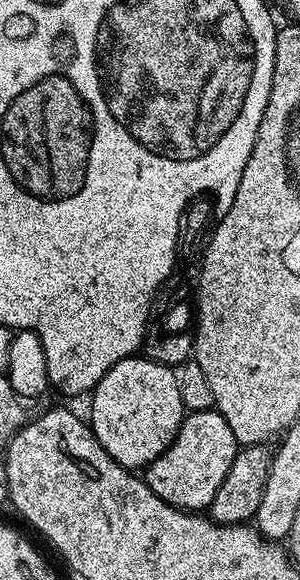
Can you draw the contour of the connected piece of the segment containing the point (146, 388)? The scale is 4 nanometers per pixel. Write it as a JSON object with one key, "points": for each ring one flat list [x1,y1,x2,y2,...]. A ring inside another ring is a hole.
{"points":[[133,356,114,364,90,394,90,425,98,444,110,452,113,460,133,472,148,467,168,450,186,413,175,369,163,366,159,360,151,362,140,357]]}

